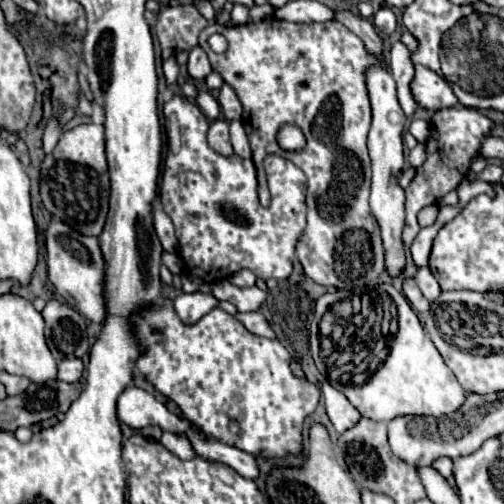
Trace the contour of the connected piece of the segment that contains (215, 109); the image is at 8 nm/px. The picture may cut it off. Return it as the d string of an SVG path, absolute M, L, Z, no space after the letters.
M198 90L198 96L196 96L196 104L202 108L202 112L210 118L210 120L216 120L220 116L220 106L216 102L216 98L210 94L210 92L204 92L204 90Z

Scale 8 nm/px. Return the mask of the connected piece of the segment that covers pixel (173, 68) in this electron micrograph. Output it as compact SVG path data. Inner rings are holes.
M168 58L162 66L164 70L164 76L166 76L166 82L168 84L176 84L176 78L178 78L178 64L176 64L176 58Z

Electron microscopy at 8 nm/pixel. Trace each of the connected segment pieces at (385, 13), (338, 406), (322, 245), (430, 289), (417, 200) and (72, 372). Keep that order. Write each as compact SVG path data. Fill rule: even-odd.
M382 6L374 16L372 16L372 24L380 30L380 32L384 32L384 34L394 34L394 30L396 30L396 16L392 14L392 10L390 8L386 8L386 6Z
M324 382L322 384L322 394L324 394L324 400L326 400L328 418L334 424L338 434L352 428L360 420L360 412L348 402L348 398L340 390L336 390L334 386Z
M266 18L258 24L232 28L210 24L200 34L200 46L208 54L212 70L234 88L242 102L242 124L252 146L260 204L268 206L270 200L262 168L266 154L292 160L308 178L308 224L296 246L304 274L316 284L338 290L362 288L378 278L384 270L384 246L380 226L368 204L372 176L366 148L370 100L364 70L372 64L384 66L384 58L370 56L362 40L336 20L294 24ZM214 32L228 40L224 54L216 54L208 46L208 36ZM288 124L302 130L306 138L302 150L288 152L280 148L278 132Z
M424 266L424 268L418 270L418 274L416 274L416 284L418 284L420 292L422 292L430 302L434 302L434 300L440 296L440 284L438 284L438 280L432 276L432 272L430 272L428 266Z
M454 106L434 112L434 116L430 118L430 138L426 142L426 162L420 168L416 168L416 176L412 184L406 188L406 226L402 232L402 240L406 246L410 246L416 234L420 232L416 220L418 212L438 202L450 190L456 190L460 186L460 182L468 176L472 160L480 154L480 144L492 132L494 132L494 122L488 116L480 114L478 110Z
M62 360L58 364L58 380L64 380L64 382L78 382L80 376L84 372L84 364L82 360Z

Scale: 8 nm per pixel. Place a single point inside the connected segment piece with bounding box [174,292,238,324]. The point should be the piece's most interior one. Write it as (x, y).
(190, 308)

